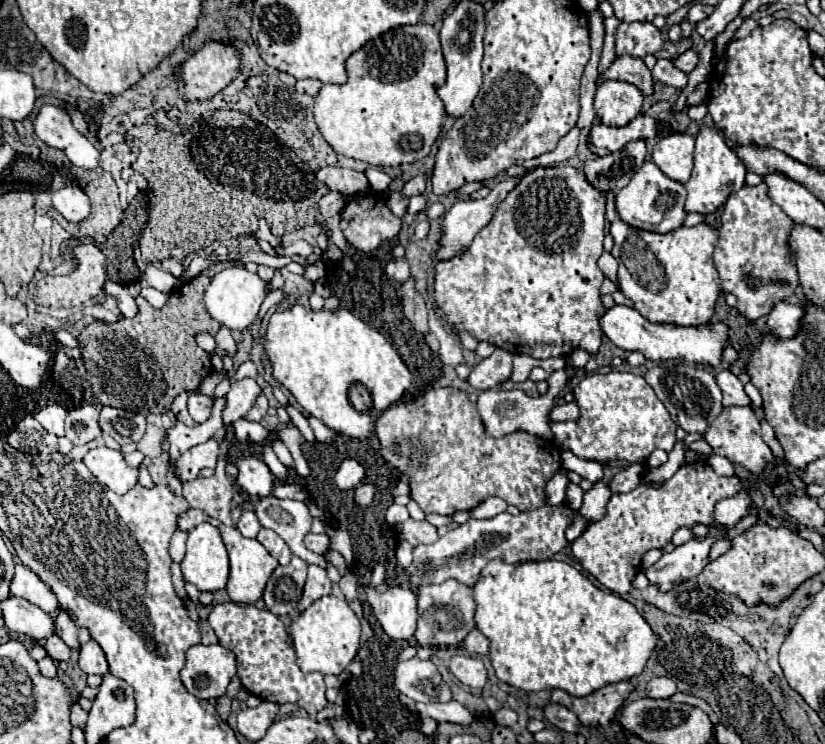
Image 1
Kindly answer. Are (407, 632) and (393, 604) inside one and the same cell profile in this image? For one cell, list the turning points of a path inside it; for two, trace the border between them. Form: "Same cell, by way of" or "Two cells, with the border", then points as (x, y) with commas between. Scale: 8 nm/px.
Same cell, by way of (401, 618)

